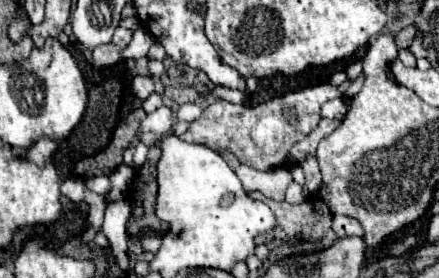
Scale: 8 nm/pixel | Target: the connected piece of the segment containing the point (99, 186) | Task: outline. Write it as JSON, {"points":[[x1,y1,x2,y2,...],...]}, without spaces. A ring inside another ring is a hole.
{"points":[[98,176,98,178,92,178,86,182,86,188,96,192,96,194,108,194,112,190,112,184,110,184,110,176]]}

